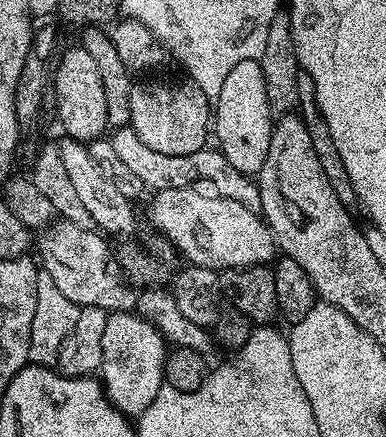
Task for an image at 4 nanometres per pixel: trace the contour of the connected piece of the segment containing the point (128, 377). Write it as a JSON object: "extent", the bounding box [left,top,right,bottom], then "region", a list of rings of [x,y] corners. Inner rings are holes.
{"extent":[101,313,169,419],"region":[[[111,313],[105,323],[101,339],[103,368],[101,384],[111,404],[128,419],[138,419],[157,399],[157,391],[165,384],[163,364],[169,352],[168,342],[163,340],[153,322],[140,317],[138,313]]]}

